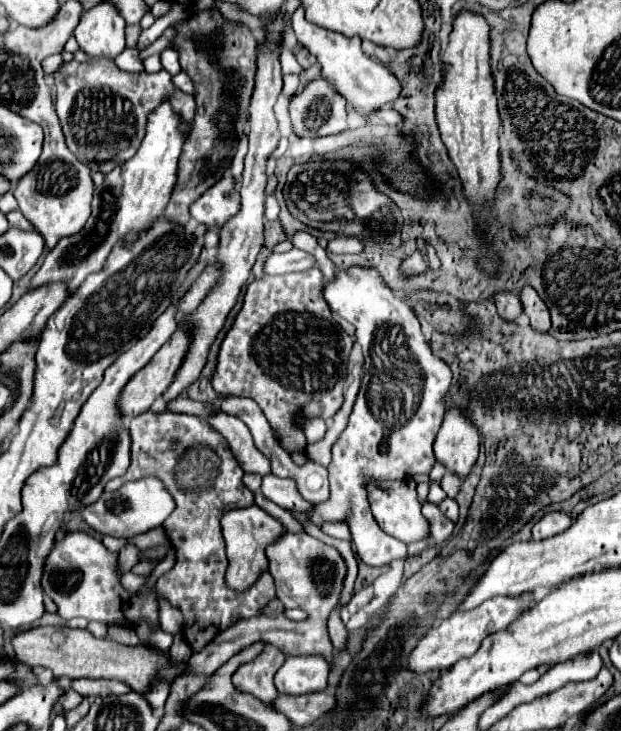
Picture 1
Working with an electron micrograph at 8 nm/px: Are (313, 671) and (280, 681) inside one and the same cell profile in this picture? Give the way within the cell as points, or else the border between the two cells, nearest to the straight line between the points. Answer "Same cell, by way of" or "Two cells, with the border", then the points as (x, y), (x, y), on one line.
Same cell, by way of (302, 665), (284, 674)

